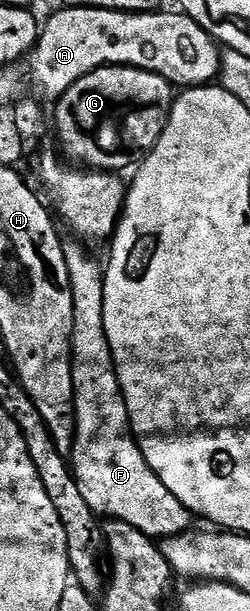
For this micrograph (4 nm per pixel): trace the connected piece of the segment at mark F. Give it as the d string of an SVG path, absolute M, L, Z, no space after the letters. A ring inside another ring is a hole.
M76 240L64 244L66 270L70 272L70 288L74 292L72 379L76 389L76 439L70 455L72 475L76 477L78 492L82 492L86 504L98 516L122 520L153 540L185 534L193 529L194 515L158 480L132 434L126 400L118 384L110 340L106 336L104 266L96 263L87 249L87 245Z

